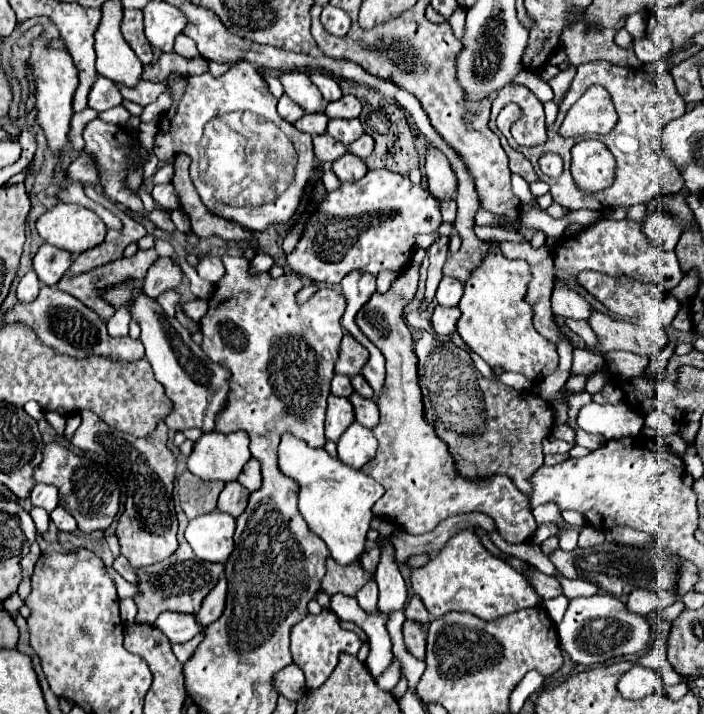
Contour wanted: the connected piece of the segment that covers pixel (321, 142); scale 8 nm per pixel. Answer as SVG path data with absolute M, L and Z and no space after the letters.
M322 134L322 136L314 136L314 154L318 158L318 164L322 164L326 168L334 160L338 160L340 156L346 154L346 146L340 144L338 140L334 140L332 136Z

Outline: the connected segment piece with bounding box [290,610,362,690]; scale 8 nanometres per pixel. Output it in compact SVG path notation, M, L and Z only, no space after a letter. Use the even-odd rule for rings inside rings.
M322 610L316 616L308 614L296 626L292 626L290 640L292 640L290 650L292 650L294 664L304 670L306 688L308 690L320 688L328 680L328 676L332 674L332 670L338 664L340 654L356 654L360 650L360 646L362 646L362 640L358 638L358 634L342 628L340 626L340 618L334 612L330 612L330 610Z

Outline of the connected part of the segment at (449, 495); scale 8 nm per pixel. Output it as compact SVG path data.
M410 266L408 270L404 270L402 276L398 276L398 280L390 286L388 292L380 294L378 290L372 294L372 298L368 300L368 304L364 304L364 308L360 308L360 312L356 314L356 324L362 330L362 334L372 340L372 344L384 354L386 358L386 384L384 384L384 392L378 400L378 408L380 408L380 424L374 428L374 436L378 438L378 452L374 456L374 460L370 460L362 472L370 478L374 478L376 482L380 482L384 486L384 496L374 504L374 514L378 518L386 518L390 522L400 522L404 524L404 530L408 534L424 534L430 532L432 528L438 526L440 520L454 516L454 514L462 514L462 512L484 512L490 514L496 522L498 534L502 538L506 538L508 542L526 542L532 538L532 534L536 532L536 520L532 516L532 508L528 498L514 486L514 482L506 476L490 476L484 480L466 480L462 476L456 474L454 468L454 460L446 448L444 442L440 442L440 438L434 436L432 426L424 420L422 416L422 404L420 404L420 388L418 388L418 374L416 374L416 354L414 354L414 340L412 340L412 332L406 324L404 318L404 308L414 300L416 294L416 286L418 286L418 266Z

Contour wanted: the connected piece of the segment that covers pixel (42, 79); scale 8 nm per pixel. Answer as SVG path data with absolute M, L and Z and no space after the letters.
M36 38L32 44L32 54L30 54L30 62L34 66L34 76L36 76L36 108L38 108L38 124L42 126L46 138L48 138L48 146L54 154L64 152L72 142L70 142L70 120L74 116L72 110L72 98L74 92L80 84L78 76L78 68L72 62L72 56L60 50L52 50L46 46L44 38Z

